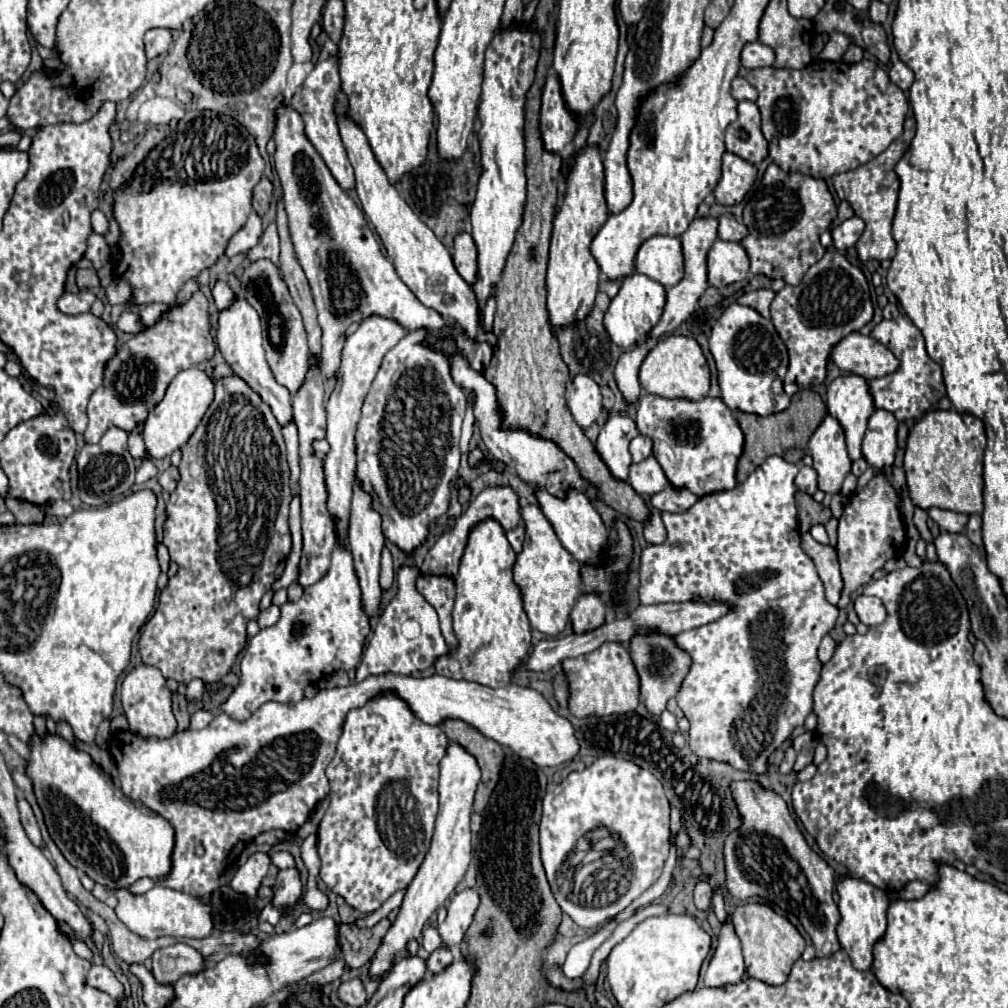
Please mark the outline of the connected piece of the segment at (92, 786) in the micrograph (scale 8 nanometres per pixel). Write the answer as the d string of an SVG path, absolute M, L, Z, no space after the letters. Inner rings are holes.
M33 735L27 773L31 775L35 795L39 807L43 809L45 823L53 841L67 857L67 861L71 861L73 867L85 871L95 883L101 883L113 891L127 889L143 877L161 881L171 873L171 853L175 845L175 831L171 823L165 821L159 813L151 811L147 805L123 795L123 791L111 783L111 779L101 771L97 763L93 763L93 759L87 753L77 751L57 735L47 735L43 741L37 735Z

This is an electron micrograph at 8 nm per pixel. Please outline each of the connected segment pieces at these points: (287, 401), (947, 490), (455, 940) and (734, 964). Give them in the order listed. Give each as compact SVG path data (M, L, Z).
M237 297L235 305L231 309L221 311L219 329L217 329L217 347L219 347L221 355L225 357L225 361L229 363L229 367L233 369L233 373L239 375L243 381L247 381L247 385L253 391L257 391L261 395L261 399L271 407L279 425L281 427L289 425L293 421L291 393L287 387L283 387L275 381L275 377L265 361L265 351L263 351L263 343L261 343L261 321L259 321L259 315L255 313L255 309L251 309L251 305L247 305L247 301L239 301L239 297Z
M929 411L915 423L909 433L905 449L905 475L909 497L921 509L949 509L955 513L981 513L983 511L983 451L985 451L985 425L981 419L949 411Z
M463 889L453 895L447 907L447 919L437 927L445 947L455 947L463 941L467 927L473 921L473 913L479 907L479 895L475 889Z
M731 919L721 927L719 943L713 953L713 959L705 971L705 987L723 987L739 983L745 973L741 943L733 931Z

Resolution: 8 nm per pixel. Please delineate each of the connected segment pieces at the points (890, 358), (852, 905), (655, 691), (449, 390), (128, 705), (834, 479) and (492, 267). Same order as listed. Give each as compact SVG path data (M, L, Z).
M851 333L843 337L831 349L831 361L841 371L853 373L865 379L883 377L887 373L893 373L899 367L899 361L885 345L861 333Z
M847 877L839 881L837 885L839 893L839 911L841 911L841 923L839 923L839 943L843 951L851 957L851 963L859 971L867 971L873 965L873 945L883 939L887 929L887 909L891 905L891 899L885 891L859 881L855 877Z
M661 631L633 635L629 641L629 655L641 681L641 697L645 701L647 711L653 715L661 715L665 711L667 701L677 695L683 679L687 677L691 667L691 657L675 643L671 635L665 635Z
M415 331L415 333L407 333L383 359L383 365L365 397L363 403L363 415L361 421L357 425L357 477L361 479L363 489L367 489L367 493L371 493L375 497L375 509L381 513L383 517L383 533L385 537L395 543L397 547L401 547L403 551L413 551L415 547L419 547L421 543L425 543L425 537L429 533L429 527L435 525L437 517L443 515L449 507L449 495L451 495L451 483L457 477L457 469L459 469L459 459L461 459L461 451L459 451L459 435L461 435L461 421L465 415L465 407L467 407L467 395L463 393L463 389L459 389L453 381L451 381L451 369L449 369L449 361L447 357L443 357L443 353L435 353L433 349L427 349L425 345L421 345L423 341L423 331Z
M137 665L133 667L121 685L121 703L129 721L131 733L139 737L171 737L177 729L177 721L171 711L171 691L165 685L165 677L157 667Z
M827 415L813 433L809 453L813 457L813 469L819 477L817 487L823 493L839 493L843 479L851 471L851 459L847 455L843 429L831 415Z
M511 27L503 33L497 31L493 43L485 53L485 77L483 95L479 107L479 141L483 175L477 185L477 197L471 207L473 239L479 249L479 275L473 285L479 307L485 307L489 295L495 293L495 285L501 277L507 253L515 241L515 233L523 215L525 201L525 153L523 153L523 97L535 77L535 65L539 59L541 37L533 31L519 31Z

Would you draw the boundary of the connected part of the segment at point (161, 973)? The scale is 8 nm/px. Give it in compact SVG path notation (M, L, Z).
M175 943L153 953L153 975L163 985L173 985L185 973L199 973L203 969L203 955L191 945Z

